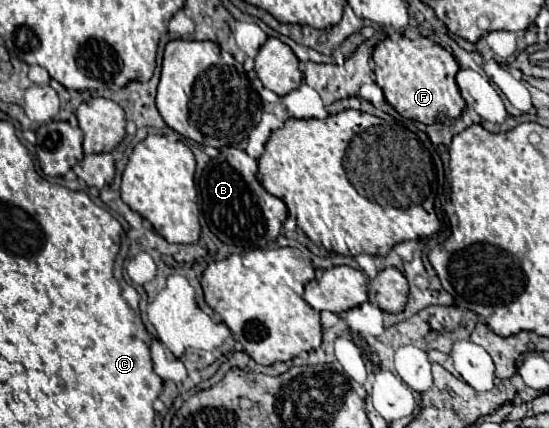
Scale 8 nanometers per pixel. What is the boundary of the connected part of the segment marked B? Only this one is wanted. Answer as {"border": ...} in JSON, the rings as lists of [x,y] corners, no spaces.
{"border":[[[227,147],[221,149],[219,157],[211,159],[201,173],[199,193],[203,215],[209,229],[227,245],[237,245],[243,249],[269,247],[287,219],[287,207],[281,199],[269,195],[257,181],[257,161],[245,151]]]}

